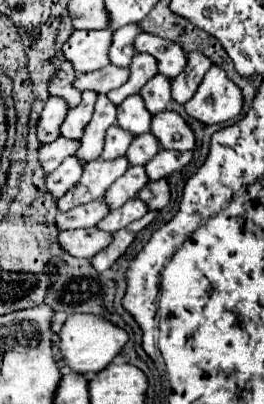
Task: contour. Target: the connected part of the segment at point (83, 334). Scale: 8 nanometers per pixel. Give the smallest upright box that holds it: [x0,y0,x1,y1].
[60,313,130,375]

